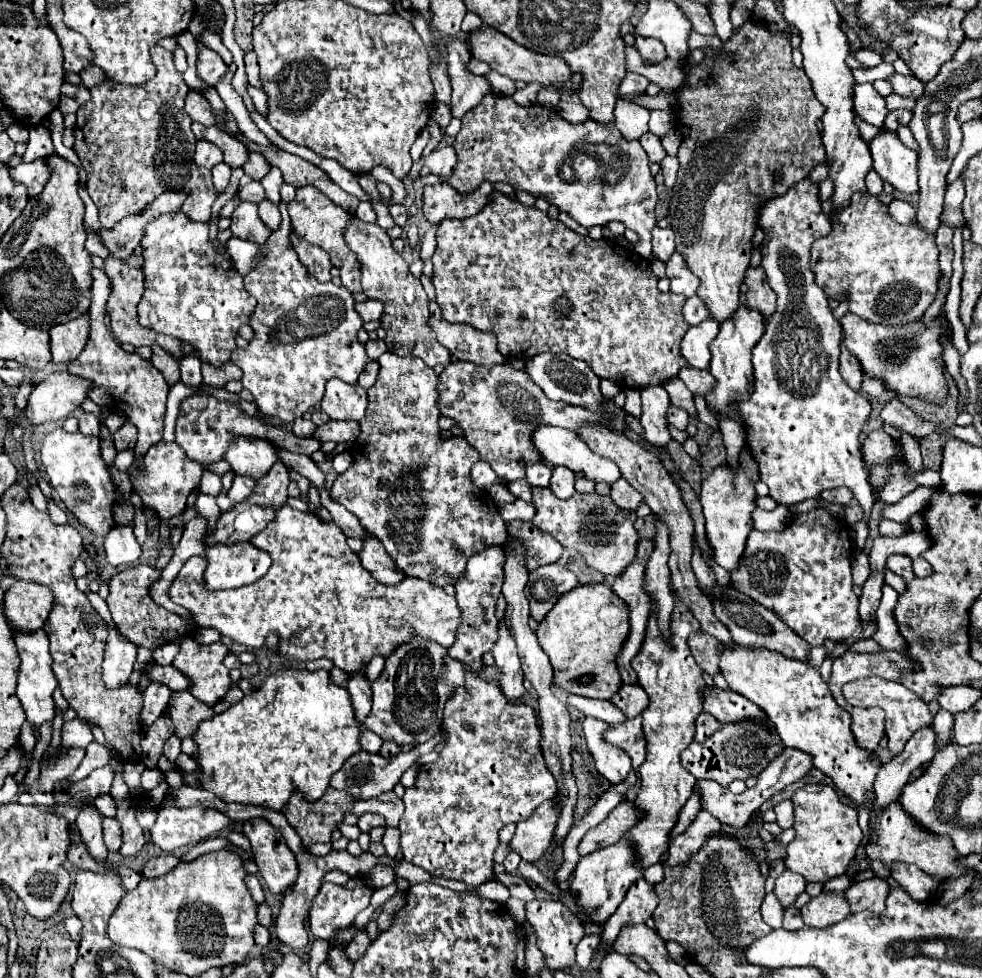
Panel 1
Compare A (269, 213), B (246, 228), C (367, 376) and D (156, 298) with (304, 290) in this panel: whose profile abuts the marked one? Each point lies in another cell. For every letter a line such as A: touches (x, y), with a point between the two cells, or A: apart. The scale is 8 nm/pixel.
A: touches (280, 221)
B: touches (267, 239)
C: touches (362, 371)
D: touches (250, 295)

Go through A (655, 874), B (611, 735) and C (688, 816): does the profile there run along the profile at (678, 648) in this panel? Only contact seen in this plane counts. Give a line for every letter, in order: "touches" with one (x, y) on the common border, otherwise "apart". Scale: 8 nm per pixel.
A: touches (651, 865)
B: touches (645, 742)
C: touches (678, 814)

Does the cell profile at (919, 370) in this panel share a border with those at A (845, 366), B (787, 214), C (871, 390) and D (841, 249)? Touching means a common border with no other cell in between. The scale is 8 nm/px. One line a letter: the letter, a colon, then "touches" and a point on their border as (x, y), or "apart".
A: touches (854, 357)
B: touches (842, 331)
C: touches (877, 379)
D: touches (882, 323)

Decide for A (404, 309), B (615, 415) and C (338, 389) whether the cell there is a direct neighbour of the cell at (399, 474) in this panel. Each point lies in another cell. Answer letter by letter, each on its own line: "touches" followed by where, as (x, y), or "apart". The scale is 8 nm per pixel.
A: touches (411, 355)
B: touches (438, 396)
C: touches (367, 405)

